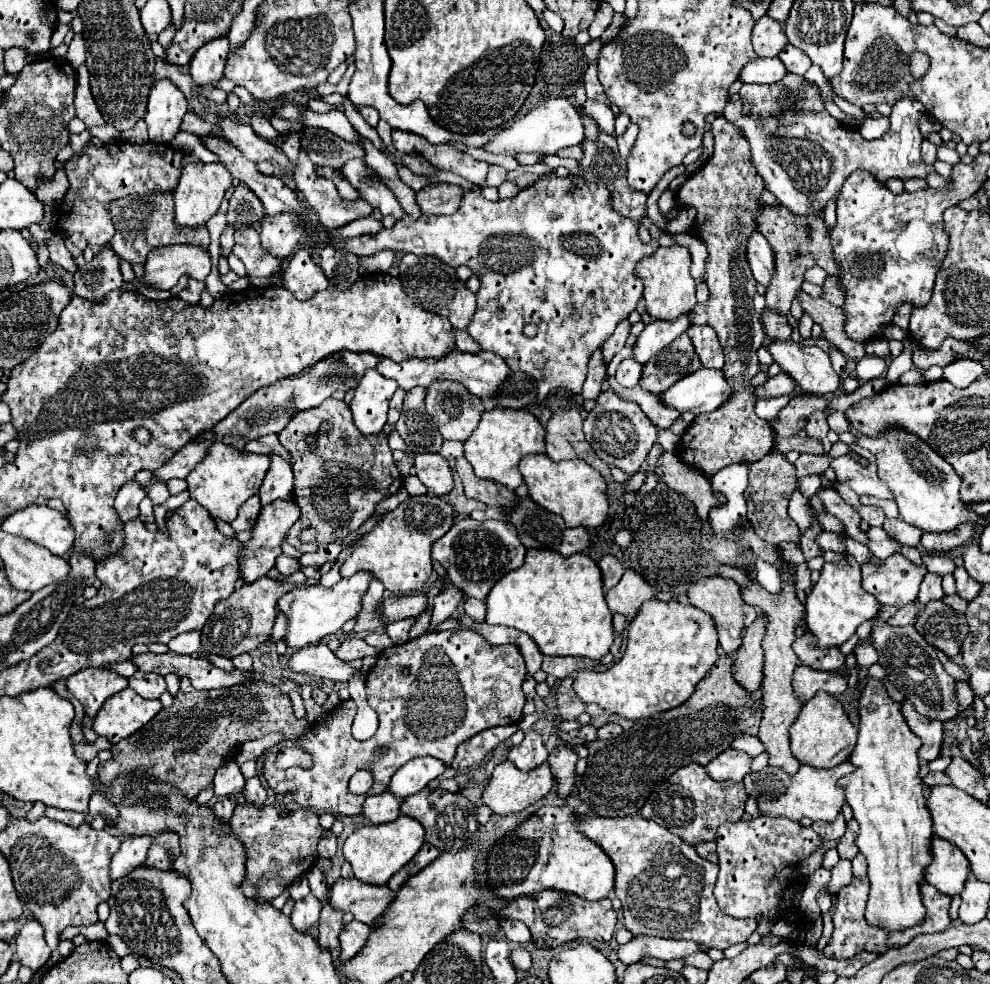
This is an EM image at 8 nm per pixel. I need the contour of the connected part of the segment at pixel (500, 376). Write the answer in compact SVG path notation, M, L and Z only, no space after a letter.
M460 350L450 352L448 356L440 358L440 360L418 360L418 358L410 358L404 360L402 364L394 364L388 358L380 358L376 372L392 378L398 382L400 388L410 390L414 386L430 386L434 380L458 380L462 382L474 396L486 400L486 398L494 398L494 392L498 392L498 388L502 388L502 384L506 382L506 376L510 376L510 366L494 352L478 352L478 354L466 354Z

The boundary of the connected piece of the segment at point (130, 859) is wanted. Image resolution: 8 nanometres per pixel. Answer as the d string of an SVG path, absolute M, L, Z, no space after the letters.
M142 834L142 836L126 836L120 850L112 856L110 862L110 876L112 880L128 874L134 866L142 864L146 860L146 852L152 844L152 836Z

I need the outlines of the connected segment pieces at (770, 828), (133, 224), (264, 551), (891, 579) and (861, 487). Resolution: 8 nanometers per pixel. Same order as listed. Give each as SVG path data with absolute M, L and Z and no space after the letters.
M758 816L752 820L738 820L734 824L722 824L718 828L718 880L714 888L714 896L718 900L718 906L722 912L734 918L758 918L770 914L772 908L776 908L784 900L784 892L798 882L800 874L800 864L814 854L816 850L822 848L824 840L818 836L810 826L802 826L794 820L788 818L770 818L770 816Z
M154 192L146 196L124 196L120 200L114 200L110 204L110 214L112 220L116 222L116 234L110 240L112 250L130 264L138 262L144 264L144 258L150 250L158 246L168 246L168 244L194 244L200 246L202 250L208 250L210 244L210 234L208 228L176 228L174 224L174 194L172 192Z
M276 500L260 510L256 526L252 528L252 540L248 544L240 546L240 556L238 556L240 574L242 574L246 584L258 580L274 566L274 560L282 554L282 540L286 538L288 530L298 520L300 520L300 508L298 508L298 504L294 504L294 500Z
M892 554L882 564L874 558L862 566L862 588L876 596L880 604L906 606L916 600L926 566L914 566L900 554Z
M838 456L832 458L830 468L836 472L836 480L840 484L848 484L856 494L870 494L876 498L894 498L884 482L878 480L874 464L862 466L852 456Z

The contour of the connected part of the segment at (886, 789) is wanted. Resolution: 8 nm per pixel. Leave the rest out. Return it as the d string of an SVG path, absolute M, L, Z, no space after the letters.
M868 680L860 698L858 744L850 756L858 770L842 778L840 786L844 786L846 804L852 806L854 818L860 822L856 846L868 860L870 896L866 922L890 932L908 930L926 918L920 884L926 866L934 858L930 852L934 832L918 776L920 762L916 752L920 744L920 738L906 726L900 704L888 698L882 680Z

